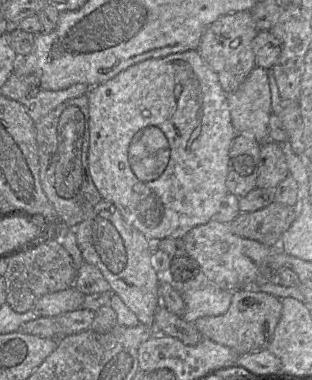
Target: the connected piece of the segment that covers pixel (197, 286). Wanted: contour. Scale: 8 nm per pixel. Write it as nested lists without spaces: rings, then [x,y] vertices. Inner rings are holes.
[[[203,274],[183,284],[173,285],[185,302],[183,319],[187,322],[194,322],[204,316],[224,314],[230,306],[234,292],[220,289]]]

